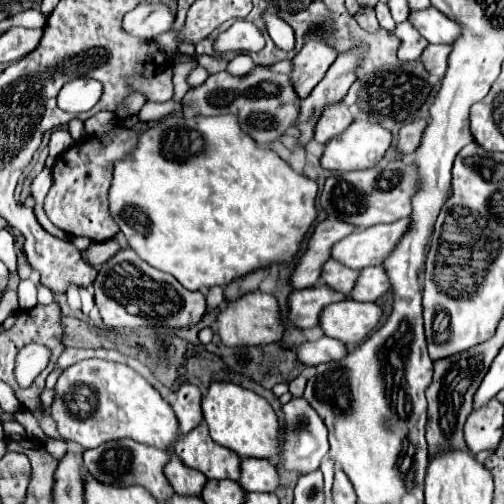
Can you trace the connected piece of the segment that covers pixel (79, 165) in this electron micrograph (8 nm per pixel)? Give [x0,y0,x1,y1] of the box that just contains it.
[44,128,138,242]

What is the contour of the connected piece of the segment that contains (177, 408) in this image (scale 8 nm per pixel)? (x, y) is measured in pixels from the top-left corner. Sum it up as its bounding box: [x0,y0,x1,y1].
[170,384,202,434]

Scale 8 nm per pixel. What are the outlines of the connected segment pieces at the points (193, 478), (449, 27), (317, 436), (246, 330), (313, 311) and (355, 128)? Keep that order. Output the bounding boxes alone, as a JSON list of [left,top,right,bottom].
[[164,448,206,496],[410,6,460,44],[280,398,328,474],[214,290,282,346],[288,284,346,330],[320,120,390,172]]

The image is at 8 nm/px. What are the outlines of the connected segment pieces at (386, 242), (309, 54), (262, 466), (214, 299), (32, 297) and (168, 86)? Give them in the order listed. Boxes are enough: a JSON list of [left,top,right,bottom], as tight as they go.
[[330,218,408,270],[292,40,336,98],[238,458,278,492],[206,286,226,310],[17,279,38,310],[140,68,174,102]]

